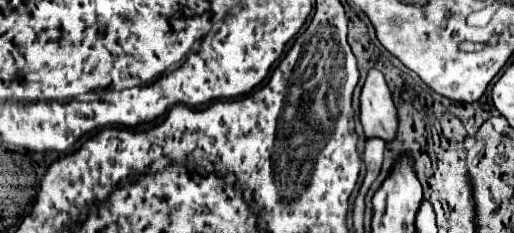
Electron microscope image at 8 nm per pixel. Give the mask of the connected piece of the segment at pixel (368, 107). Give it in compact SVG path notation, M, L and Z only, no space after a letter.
M375 68L367 72L367 78L361 90L359 120L363 124L365 136L379 136L383 140L395 138L395 130L397 130L395 106L383 74Z

